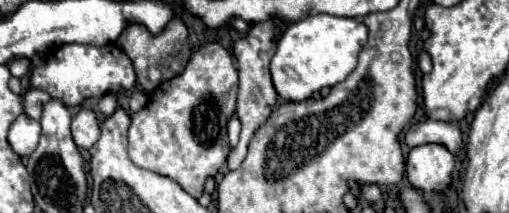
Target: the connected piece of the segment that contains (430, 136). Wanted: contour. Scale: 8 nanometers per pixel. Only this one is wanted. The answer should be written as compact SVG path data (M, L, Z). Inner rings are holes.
M424 119L410 127L410 131L406 133L406 143L408 147L438 143L438 145L444 145L452 155L456 155L462 149L462 133L452 123Z

